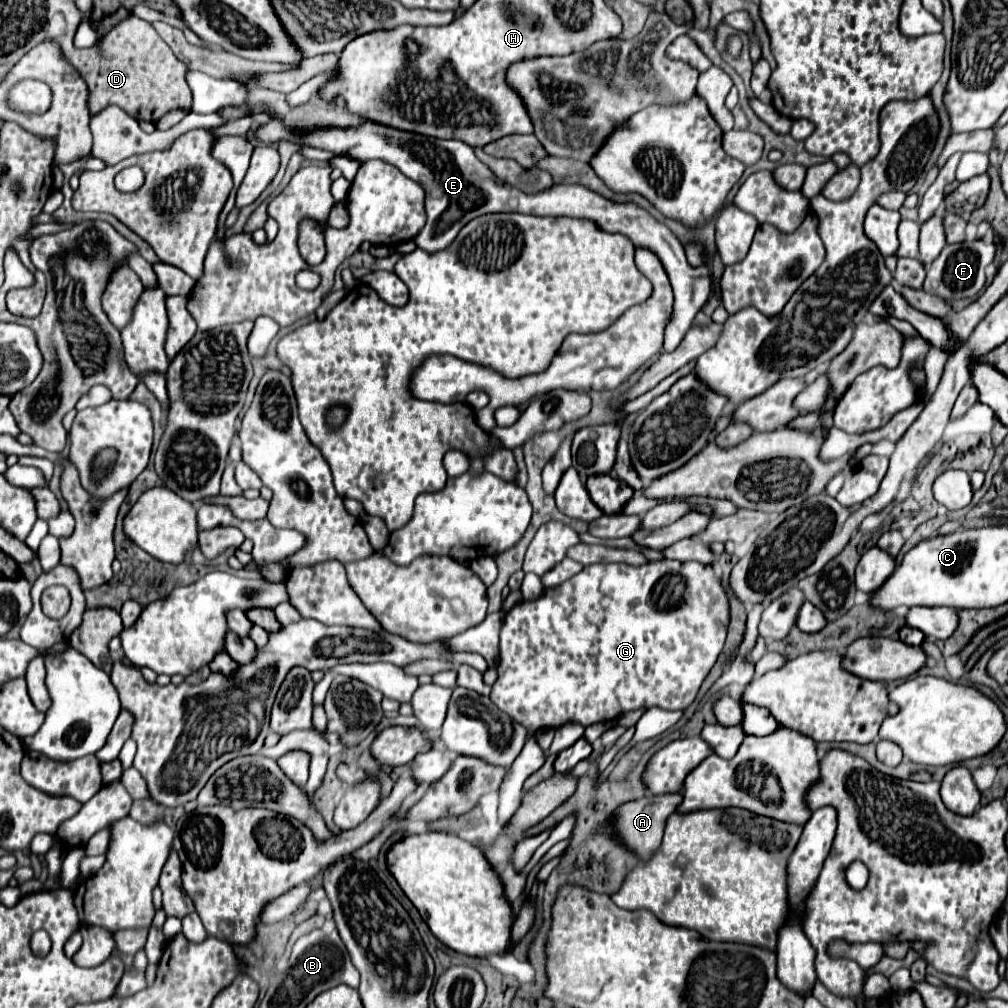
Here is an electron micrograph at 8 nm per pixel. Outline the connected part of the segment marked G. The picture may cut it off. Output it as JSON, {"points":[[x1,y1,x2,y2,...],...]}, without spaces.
{"points":[[661,559,661,561,647,561,645,565,627,565,627,563,595,563,583,567,581,573,559,585,557,589,547,589,539,599,535,601,521,601,517,603,503,619,501,627,501,641,499,641,499,679,495,681,491,689,491,701,507,713,513,721,523,725,529,733,535,733,543,727,547,729,557,729,565,723,581,723,583,727,601,723,601,721,611,721,617,719,619,715,633,711,633,709,685,709,689,707,697,691,715,665,719,653,725,647,727,639,727,627,729,627,729,593,723,587,721,579,717,579,715,571,711,565,699,563,699,561,671,561,671,559]]}

